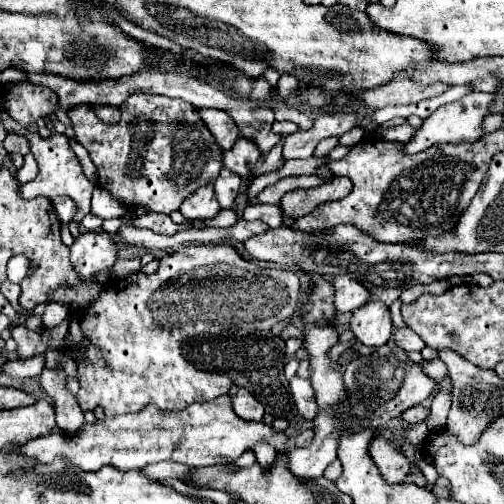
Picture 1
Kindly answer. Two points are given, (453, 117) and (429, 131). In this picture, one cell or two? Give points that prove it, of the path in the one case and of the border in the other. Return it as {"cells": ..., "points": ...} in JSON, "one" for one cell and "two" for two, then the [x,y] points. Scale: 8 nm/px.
{"cells":"one","points":[[441,128]]}

